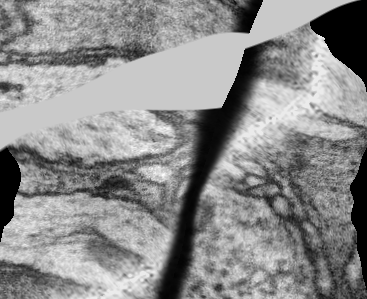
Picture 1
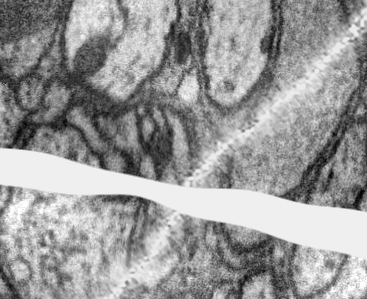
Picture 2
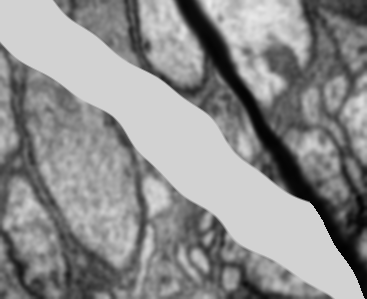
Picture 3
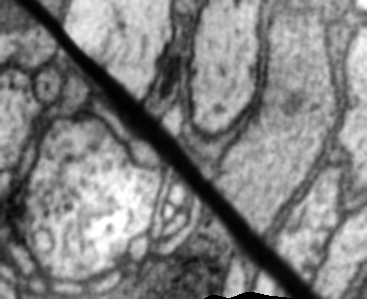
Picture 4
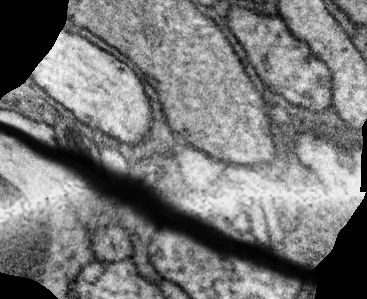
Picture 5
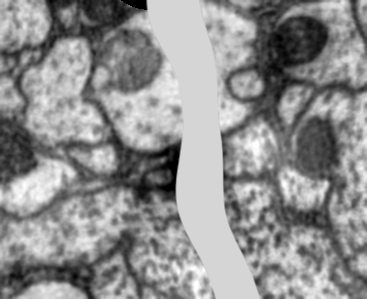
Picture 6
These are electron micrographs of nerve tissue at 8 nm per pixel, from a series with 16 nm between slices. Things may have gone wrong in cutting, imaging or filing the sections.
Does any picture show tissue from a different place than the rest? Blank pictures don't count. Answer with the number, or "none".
6

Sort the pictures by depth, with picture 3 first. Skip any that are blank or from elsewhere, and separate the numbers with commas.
3, 5, 4, 2, 1

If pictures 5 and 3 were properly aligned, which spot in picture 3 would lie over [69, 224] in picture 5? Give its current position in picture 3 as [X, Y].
[341, 36]

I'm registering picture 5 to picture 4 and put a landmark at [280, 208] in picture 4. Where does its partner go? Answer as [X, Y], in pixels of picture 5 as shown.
[243, 73]

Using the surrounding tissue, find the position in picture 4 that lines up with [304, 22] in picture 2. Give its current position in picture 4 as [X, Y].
[291, 46]

